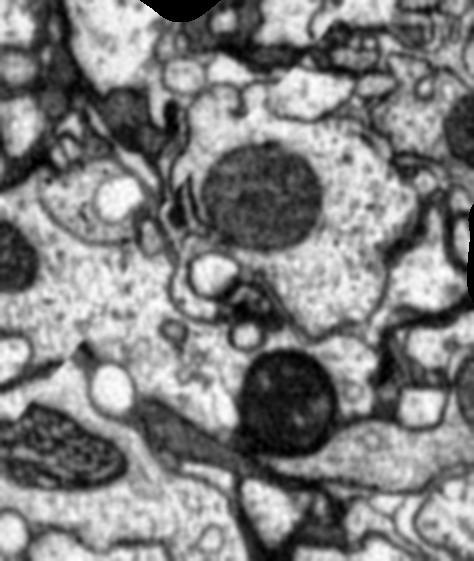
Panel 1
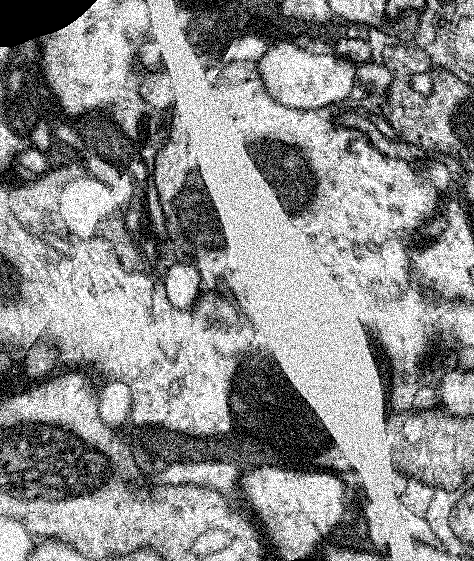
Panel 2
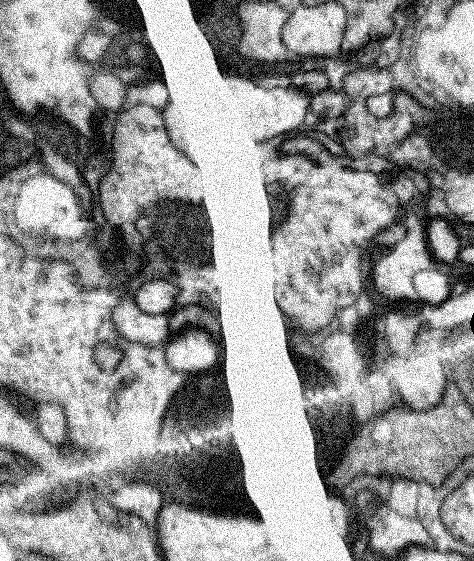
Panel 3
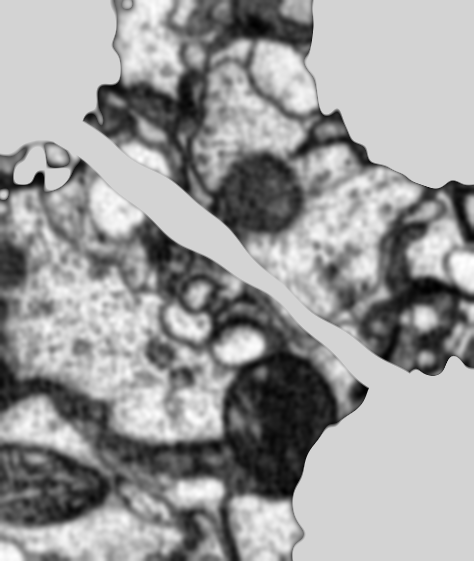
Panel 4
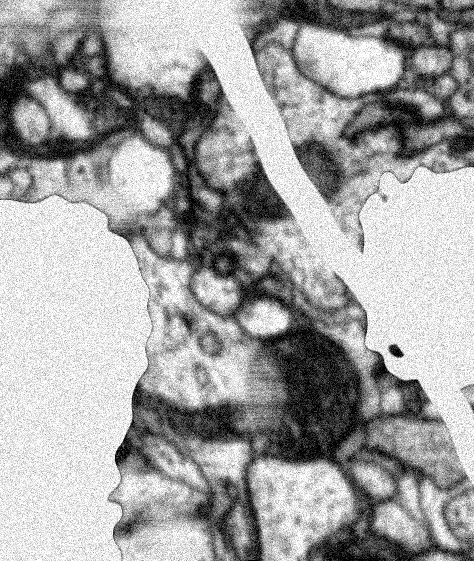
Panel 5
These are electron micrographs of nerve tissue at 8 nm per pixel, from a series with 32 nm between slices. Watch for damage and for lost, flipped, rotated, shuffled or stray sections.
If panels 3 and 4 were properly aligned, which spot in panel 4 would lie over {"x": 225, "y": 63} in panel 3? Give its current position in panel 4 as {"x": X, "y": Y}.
{"x": 263, "y": 25}

